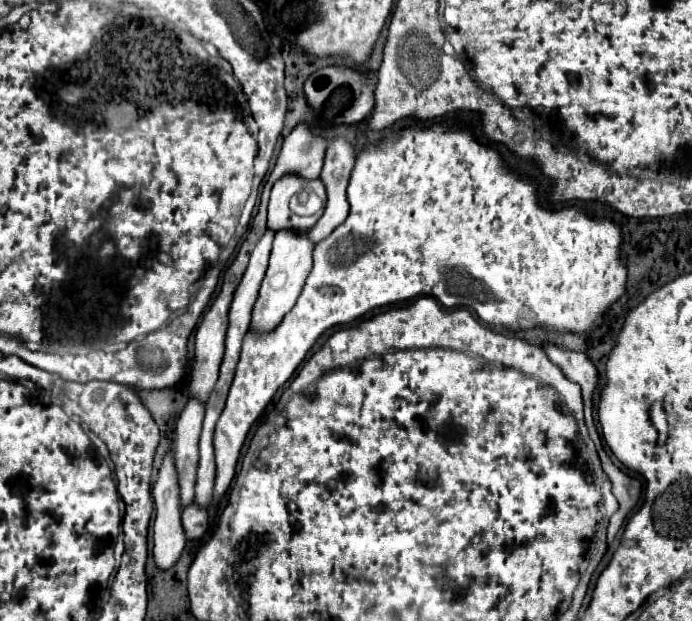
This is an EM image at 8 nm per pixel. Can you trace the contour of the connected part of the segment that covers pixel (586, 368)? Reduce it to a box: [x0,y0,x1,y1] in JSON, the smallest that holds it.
[542,346,609,456]

